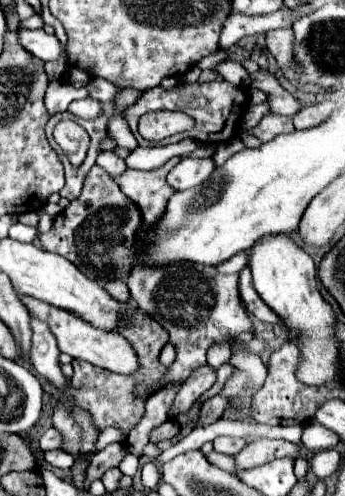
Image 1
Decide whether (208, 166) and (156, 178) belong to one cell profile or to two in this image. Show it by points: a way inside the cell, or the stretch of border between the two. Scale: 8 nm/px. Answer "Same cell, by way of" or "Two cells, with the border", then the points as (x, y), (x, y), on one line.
Two cells, with the border (175, 191), (175, 189), (168, 185), (166, 177), (180, 163), (182, 158)

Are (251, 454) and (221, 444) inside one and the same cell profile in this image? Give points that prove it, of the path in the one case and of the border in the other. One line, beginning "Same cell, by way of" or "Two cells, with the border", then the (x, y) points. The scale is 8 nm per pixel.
Two cells, with the border (234, 458), (238, 453), (240, 453), (240, 451), (242, 451), (242, 449), (244, 449), (244, 447), (248, 444), (248, 441)

